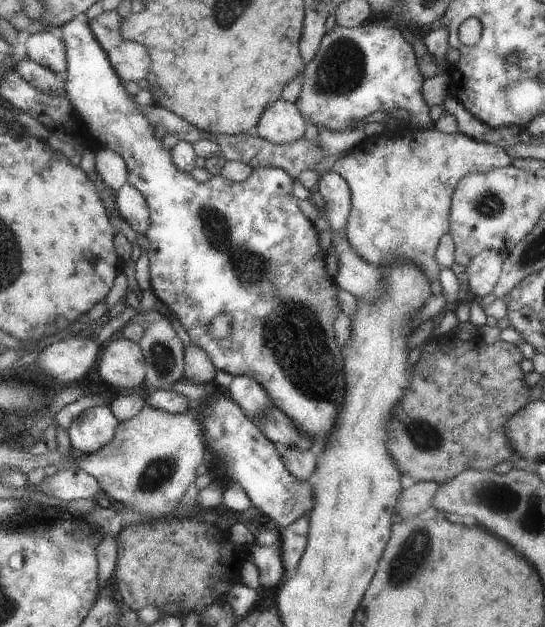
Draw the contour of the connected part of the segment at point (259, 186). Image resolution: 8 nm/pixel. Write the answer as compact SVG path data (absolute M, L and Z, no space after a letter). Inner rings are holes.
M73 17L71 20L59 25L52 33L61 39L65 48L64 94L69 101L70 107L84 123L88 134L97 142L96 149L106 148L111 150L111 152L115 152L115 154L121 155L123 162L125 162L125 174L127 174L125 182L131 185L137 192L140 192L145 199L149 212L149 228L145 231L144 236L149 242L147 262L149 265L149 284L153 294L167 306L167 310L185 328L190 342L195 344L195 346L199 346L207 354L207 358L209 358L209 362L211 362L215 370L222 370L233 376L245 375L253 378L267 392L267 396L271 398L273 406L279 412L285 414L289 418L289 422L293 422L293 426L297 430L301 430L301 434L305 434L305 438L309 438L309 442L313 442L313 450L318 454L325 448L325 442L327 442L329 432L333 430L333 426L337 426L337 410L339 410L339 406L343 402L343 394L345 394L342 356L333 335L333 320L339 314L340 308L337 304L335 292L333 292L335 283L325 273L325 256L319 254L321 248L319 248L318 232L313 228L312 221L305 218L299 210L299 200L293 196L291 191L291 177L281 169L267 167L252 169L251 174L241 181L225 180L221 175L213 175L209 180L199 183L189 173L177 170L177 167L171 162L170 150L161 146L161 140L155 138L153 126L137 110L137 104L133 101L133 97L125 92L121 82L119 82L120 78L109 66L105 52L101 50L99 42L93 38L93 34L89 30L89 23L81 22L81 20ZM217 312L227 312L231 316L231 332L225 338L221 338L221 340L213 340L209 336L206 327Z

